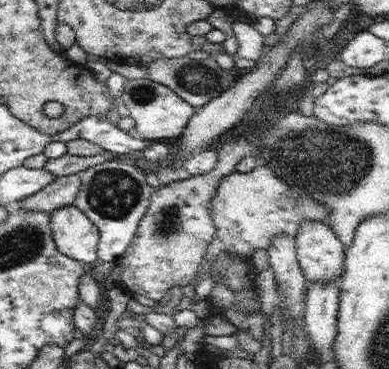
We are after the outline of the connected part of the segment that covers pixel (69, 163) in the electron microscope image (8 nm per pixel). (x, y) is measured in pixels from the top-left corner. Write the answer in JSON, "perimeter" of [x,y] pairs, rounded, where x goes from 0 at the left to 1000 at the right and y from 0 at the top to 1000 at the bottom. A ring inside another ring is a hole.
{"perimeter":[[[262,407],[262,415],[239,423],[208,423],[167,415],[159,425],[123,431],[113,458],[131,466],[144,480],[206,472],[208,463],[216,463],[229,453],[265,444],[296,425],[298,417],[267,407]]]}

